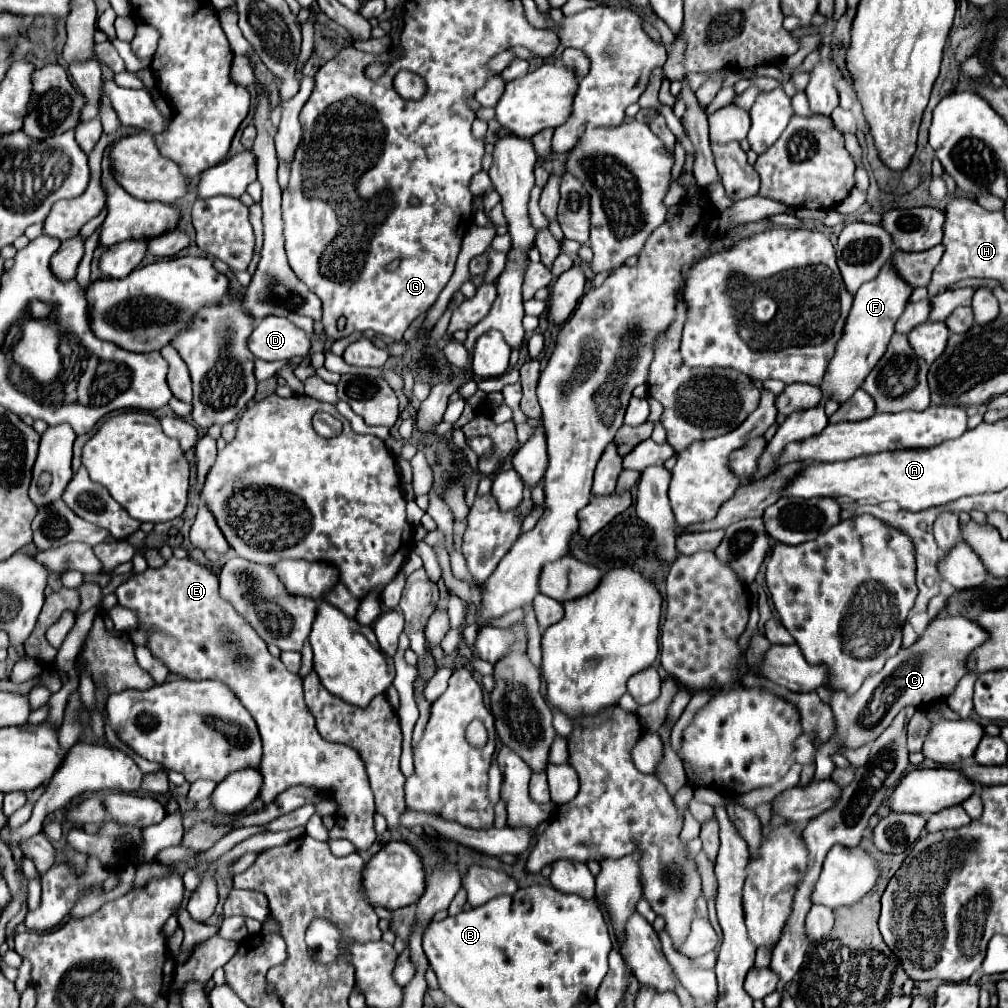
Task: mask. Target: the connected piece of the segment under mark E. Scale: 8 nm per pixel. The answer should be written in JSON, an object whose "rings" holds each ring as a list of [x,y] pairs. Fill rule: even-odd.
{"rings":[[[171,557],[163,567],[159,569],[147,567],[143,573],[133,575],[125,583],[121,583],[117,587],[117,599],[121,607],[135,609],[139,613],[143,629],[149,633],[147,647],[157,659],[161,659],[169,667],[171,673],[177,673],[191,681],[201,681],[201,679],[223,681],[239,697],[243,707],[253,715],[263,739],[263,761],[259,767],[263,775],[263,785],[259,791],[259,799],[265,805],[275,801],[275,797],[281,791],[293,785],[319,787],[341,807],[339,813],[335,815],[335,825],[329,831],[329,839],[349,839],[359,853],[371,847],[371,843],[377,837],[373,829],[375,805],[373,805],[373,793],[367,781],[363,759],[359,759],[359,753],[353,747],[323,741],[323,737],[317,733],[315,717],[311,715],[311,711],[303,701],[303,687],[301,687],[303,679],[287,671],[281,659],[273,657],[267,651],[265,641],[255,633],[255,629],[239,613],[235,613],[231,603],[221,599],[219,579],[211,569],[203,565],[195,565],[191,559]]]}

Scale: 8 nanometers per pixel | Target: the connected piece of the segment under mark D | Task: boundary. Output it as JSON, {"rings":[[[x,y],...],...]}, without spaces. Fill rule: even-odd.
{"rings":[[[269,315],[253,329],[247,347],[257,359],[289,361],[293,357],[305,357],[311,341],[307,333],[295,327],[287,317]]]}

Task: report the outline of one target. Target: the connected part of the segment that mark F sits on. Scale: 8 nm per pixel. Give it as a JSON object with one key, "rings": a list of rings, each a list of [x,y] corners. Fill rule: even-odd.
{"rings":[[[885,263],[881,273],[873,281],[867,281],[859,287],[859,291],[853,297],[851,313],[847,315],[847,321],[843,327],[843,337],[839,339],[835,347],[835,355],[831,357],[825,369],[823,381],[819,385],[823,395],[827,395],[837,403],[845,403],[861,387],[865,377],[871,373],[873,365],[883,357],[887,343],[895,333],[893,329],[895,321],[903,313],[911,291],[913,289],[899,279],[891,263]]]}

